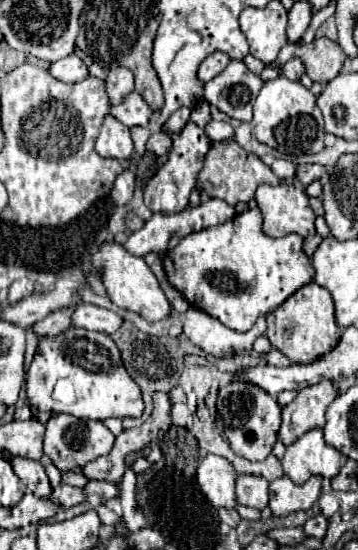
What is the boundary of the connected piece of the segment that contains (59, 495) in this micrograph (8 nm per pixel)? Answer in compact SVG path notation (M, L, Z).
M61 484L59 488L53 490L51 498L63 506L63 508L69 508L69 506L75 506L75 504L81 504L87 500L87 494L83 492L83 488L75 488L75 486L69 486L69 484Z

